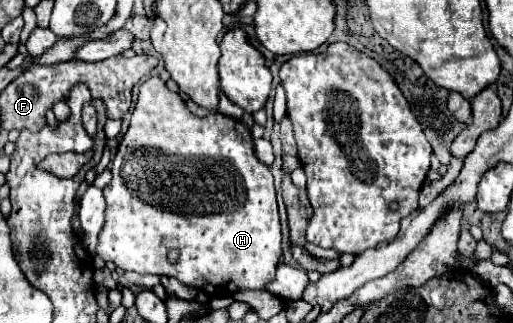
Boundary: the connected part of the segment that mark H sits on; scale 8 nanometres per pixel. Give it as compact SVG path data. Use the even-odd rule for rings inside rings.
M152 76L144 80L138 92L138 102L132 112L132 120L128 126L128 132L124 134L118 152L112 162L112 180L104 188L104 198L106 198L106 222L102 228L102 234L98 234L98 246L96 246L96 256L100 256L104 262L114 264L116 268L122 270L132 270L138 274L158 274L158 276L170 276L176 278L178 282L186 286L194 286L196 290L206 292L208 296L232 296L236 290L244 288L254 288L260 290L264 288L270 280L274 280L276 266L282 256L282 236L280 236L280 220L278 220L278 204L276 204L276 192L274 192L274 178L270 172L270 166L260 162L254 154L254 138L250 128L236 118L224 116L220 112L212 114L210 118L198 118L192 114L186 106L186 102L180 98L178 92L170 92L166 82L160 76ZM176 250L178 260L170 262L168 252Z

